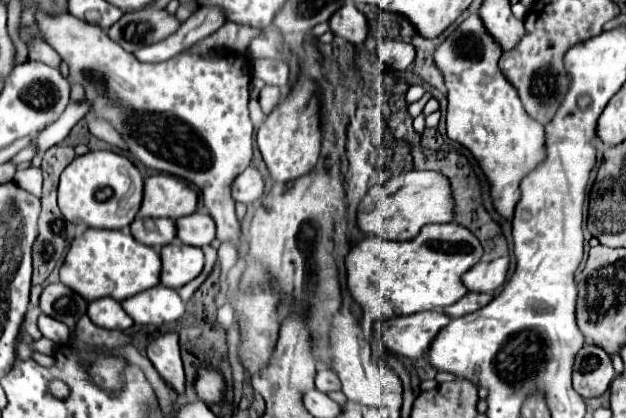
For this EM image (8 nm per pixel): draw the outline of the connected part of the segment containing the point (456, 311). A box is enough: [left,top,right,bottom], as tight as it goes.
[444,292,494,318]

